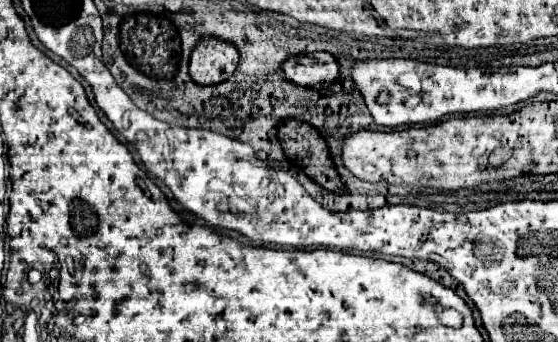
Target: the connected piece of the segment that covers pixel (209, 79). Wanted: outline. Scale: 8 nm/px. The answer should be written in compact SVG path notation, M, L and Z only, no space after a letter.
M205 38L193 50L189 74L193 82L203 84L203 86L221 84L233 76L237 62L239 62L237 48L217 38Z

